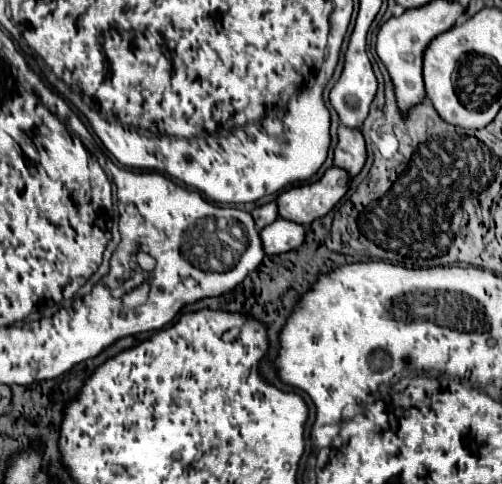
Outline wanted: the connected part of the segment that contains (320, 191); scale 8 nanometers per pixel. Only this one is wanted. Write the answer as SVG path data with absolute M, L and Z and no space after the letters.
M332 167L320 181L292 187L278 197L278 213L282 219L290 219L302 225L310 225L314 219L332 211L338 201L350 189L350 175L340 167Z

